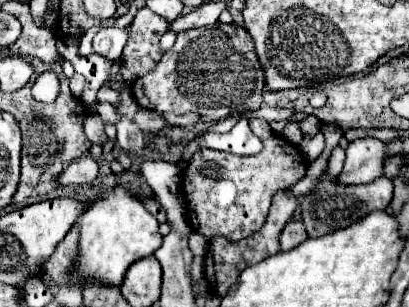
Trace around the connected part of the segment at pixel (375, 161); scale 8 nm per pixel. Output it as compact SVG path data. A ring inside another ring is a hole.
M375 138L355 140L347 146L347 160L341 176L341 184L367 184L383 174L383 160L387 146Z

